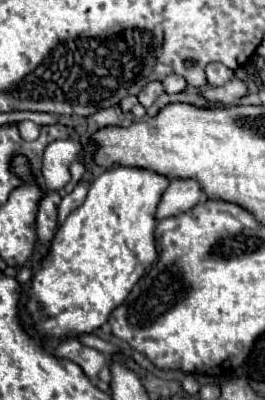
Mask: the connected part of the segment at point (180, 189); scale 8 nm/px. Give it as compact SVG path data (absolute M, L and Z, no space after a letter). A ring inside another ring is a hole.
M170 180L168 188L164 190L158 208L156 208L156 220L180 216L188 212L192 206L196 206L202 198L202 190L196 180Z

